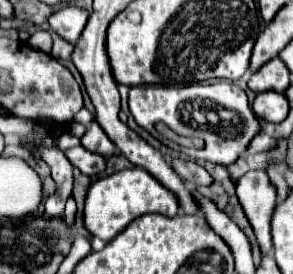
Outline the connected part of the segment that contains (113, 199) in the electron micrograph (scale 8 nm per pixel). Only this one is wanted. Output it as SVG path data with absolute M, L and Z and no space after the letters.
M133 167L101 177L89 187L85 199L85 225L91 235L101 237L105 243L111 241L115 235L119 235L133 219L147 213L175 217L179 213L179 199L175 197L175 193L163 187L149 171L141 167Z

